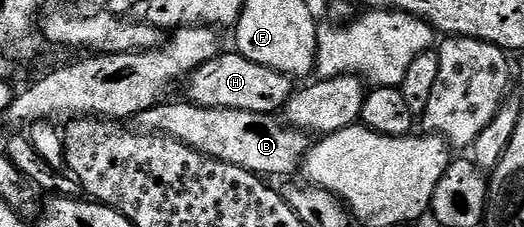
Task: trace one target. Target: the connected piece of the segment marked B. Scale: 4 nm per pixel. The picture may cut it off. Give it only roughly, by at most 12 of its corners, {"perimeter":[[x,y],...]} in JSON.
{"perimeter":[[157,103],[137,130],[259,177],[299,170],[312,139],[281,118]]}

